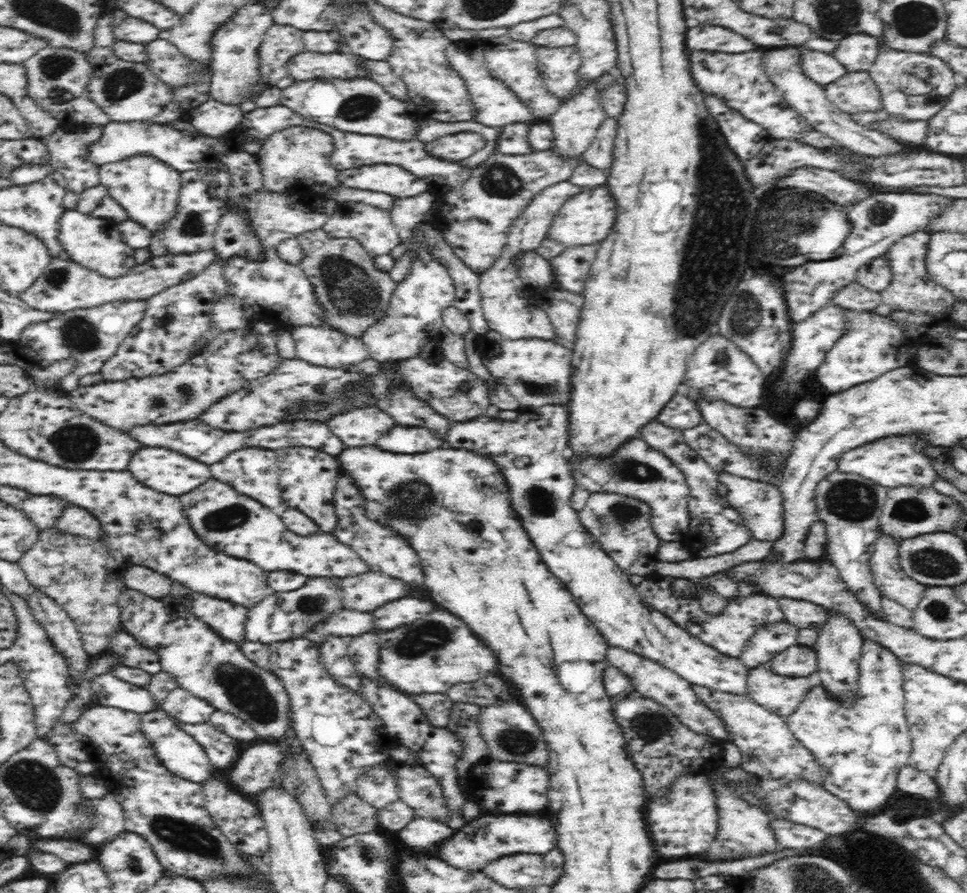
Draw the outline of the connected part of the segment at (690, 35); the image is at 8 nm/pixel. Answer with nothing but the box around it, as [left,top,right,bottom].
[686,26,758,54]

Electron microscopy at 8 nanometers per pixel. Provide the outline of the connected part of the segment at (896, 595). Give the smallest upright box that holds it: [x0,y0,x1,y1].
[870,532,927,611]

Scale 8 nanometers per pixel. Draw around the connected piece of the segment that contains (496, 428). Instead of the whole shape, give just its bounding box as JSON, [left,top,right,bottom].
[444,404,749,694]

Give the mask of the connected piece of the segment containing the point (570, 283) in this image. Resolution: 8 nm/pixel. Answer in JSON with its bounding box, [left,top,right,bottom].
[549,244,598,294]

